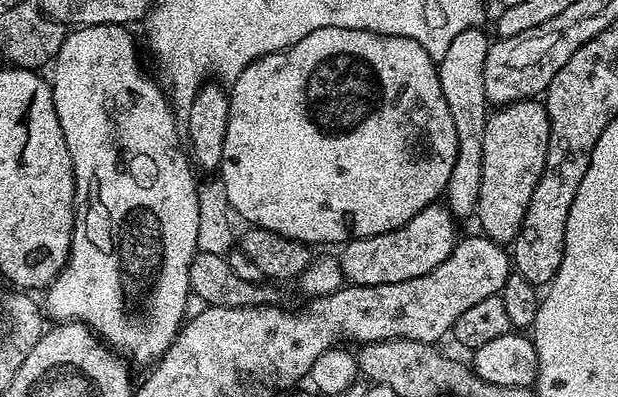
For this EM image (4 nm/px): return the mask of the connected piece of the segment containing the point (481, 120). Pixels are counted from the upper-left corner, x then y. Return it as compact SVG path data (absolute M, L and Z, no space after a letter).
M477 27L462 31L452 40L444 57L437 62L439 84L446 105L450 108L458 140L458 153L455 154L444 199L449 211L458 219L469 218L473 214L480 192L483 134L490 114L485 97L485 63L490 38L484 32L483 28Z

